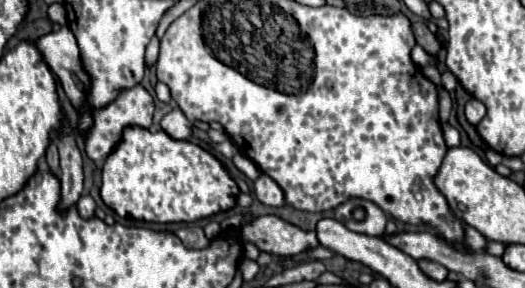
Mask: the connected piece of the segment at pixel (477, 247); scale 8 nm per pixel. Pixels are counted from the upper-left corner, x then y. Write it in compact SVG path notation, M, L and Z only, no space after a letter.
M463 225L464 227L464 243L473 251L481 251L487 244L487 239L481 235L475 228L469 225Z

